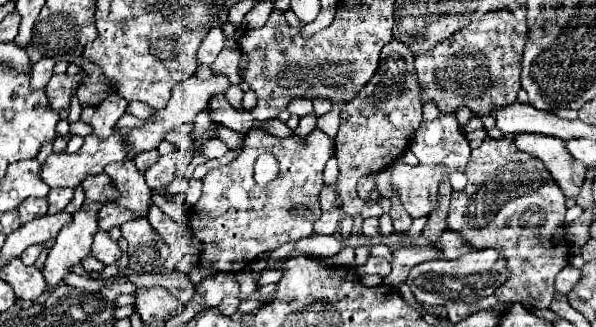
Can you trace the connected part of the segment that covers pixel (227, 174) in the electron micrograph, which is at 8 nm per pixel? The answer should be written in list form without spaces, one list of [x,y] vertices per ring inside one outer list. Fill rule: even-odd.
[[[260,129],[248,131],[246,135],[254,135],[254,149],[244,149],[232,163],[208,171],[208,175],[202,179],[202,197],[190,213],[192,233],[204,245],[202,259],[208,263],[236,263],[214,265],[218,271],[230,273],[244,269],[262,253],[274,251],[288,241],[298,241],[312,235],[312,225],[322,215],[318,203],[318,193],[324,185],[322,169],[334,155],[334,141],[320,129],[314,129],[304,139],[278,139]],[[264,151],[276,155],[280,175],[268,185],[256,185],[252,167],[256,157]],[[252,195],[254,201],[248,201]]]

